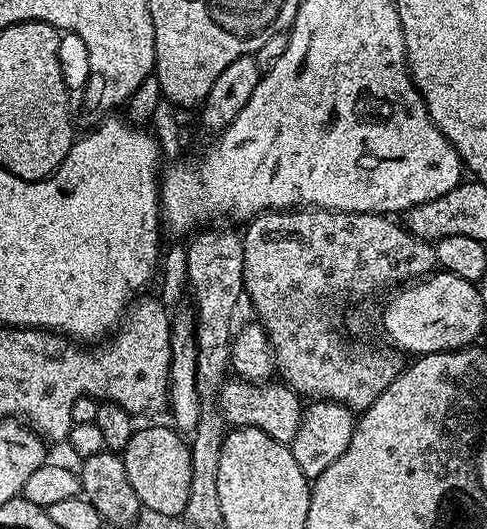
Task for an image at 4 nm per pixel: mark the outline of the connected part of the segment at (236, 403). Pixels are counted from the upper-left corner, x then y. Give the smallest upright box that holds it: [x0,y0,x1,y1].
[216,377,304,445]

